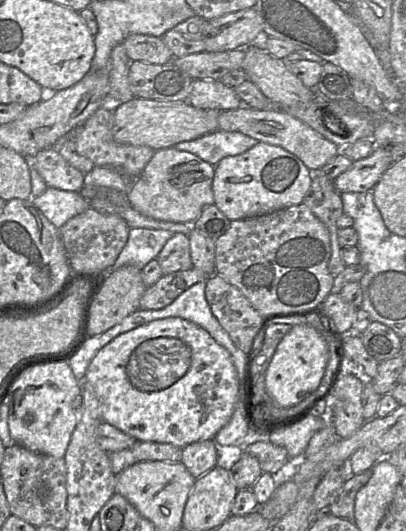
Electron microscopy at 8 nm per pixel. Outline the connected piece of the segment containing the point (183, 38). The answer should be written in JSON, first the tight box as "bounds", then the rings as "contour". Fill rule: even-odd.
{"bounds":[161,16,207,58],"contour":[[[194,16],[167,31],[161,38],[174,58],[205,51],[204,25],[207,20]]]}

